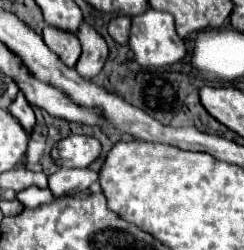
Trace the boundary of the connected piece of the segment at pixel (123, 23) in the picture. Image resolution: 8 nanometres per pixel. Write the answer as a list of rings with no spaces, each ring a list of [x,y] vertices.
[[[116,16],[116,18],[112,18],[110,24],[108,24],[108,32],[110,32],[110,36],[112,36],[118,44],[128,44],[130,24],[132,24],[132,18],[128,18],[128,16]]]

